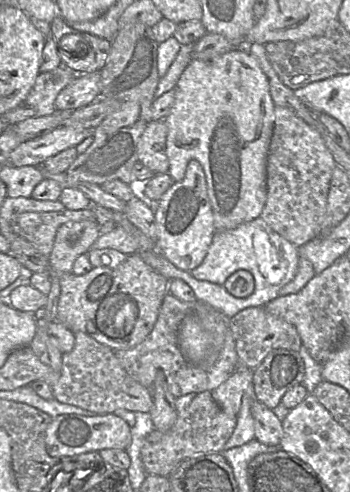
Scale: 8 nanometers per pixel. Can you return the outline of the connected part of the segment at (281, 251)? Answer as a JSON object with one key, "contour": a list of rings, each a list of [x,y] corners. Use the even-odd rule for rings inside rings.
{"contour":[[[259,217],[233,229],[216,230],[203,262],[190,272],[178,269],[159,250],[154,252],[139,249],[138,254],[159,274],[168,280],[184,281],[192,288],[197,300],[231,318],[246,308],[264,306],[279,296],[281,288],[288,284],[297,272],[298,250],[299,247],[276,233]],[[238,270],[247,270],[254,277],[255,289],[249,297],[234,297],[223,286],[226,279]]]}

